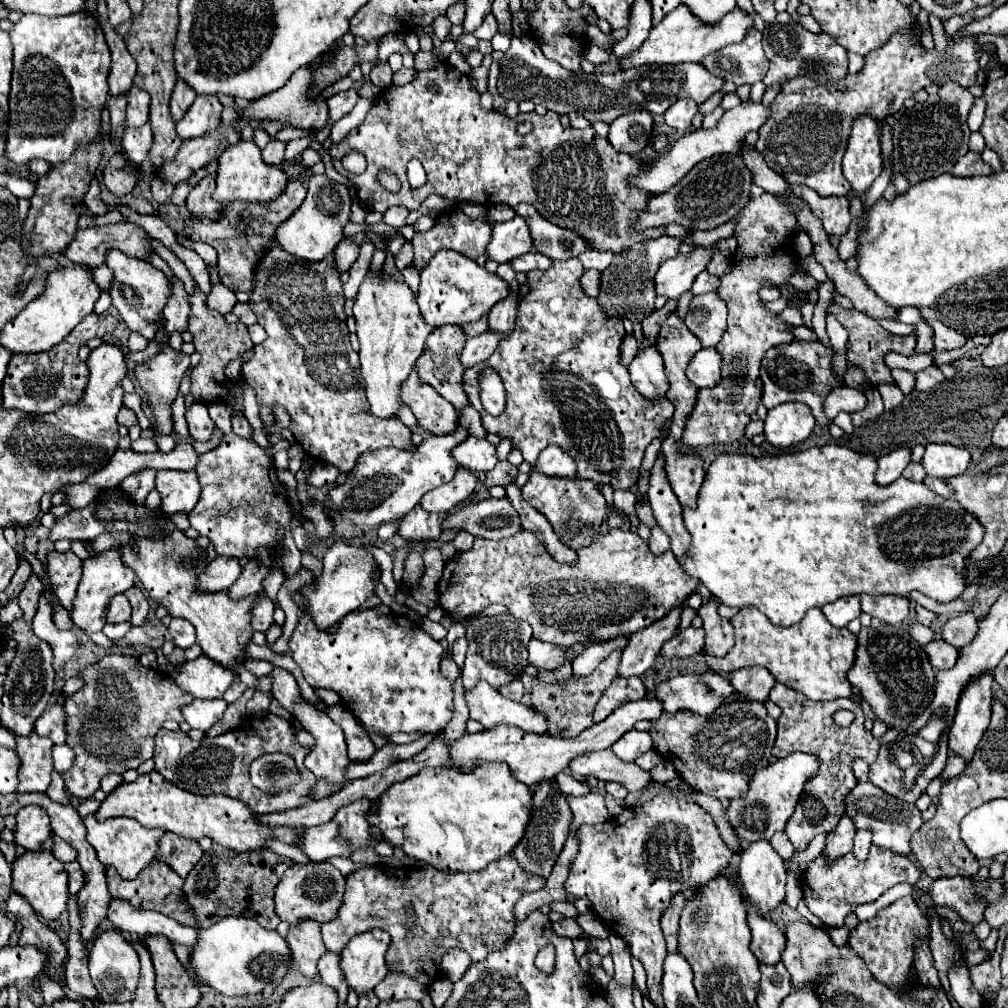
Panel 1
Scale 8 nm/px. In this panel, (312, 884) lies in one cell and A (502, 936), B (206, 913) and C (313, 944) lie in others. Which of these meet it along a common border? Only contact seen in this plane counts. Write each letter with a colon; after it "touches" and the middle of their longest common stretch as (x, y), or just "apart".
A: touches (339, 905)
B: touches (274, 893)
C: touches (306, 919)

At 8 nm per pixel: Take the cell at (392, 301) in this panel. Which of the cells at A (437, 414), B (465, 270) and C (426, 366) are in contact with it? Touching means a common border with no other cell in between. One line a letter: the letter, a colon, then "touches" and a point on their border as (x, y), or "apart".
A: touches (401, 383)
B: touches (422, 316)
C: touches (423, 347)

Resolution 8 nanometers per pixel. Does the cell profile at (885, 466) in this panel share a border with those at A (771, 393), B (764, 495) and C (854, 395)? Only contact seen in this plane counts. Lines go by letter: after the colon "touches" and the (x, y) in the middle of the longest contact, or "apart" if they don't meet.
A: apart
B: touches (877, 482)
C: apart

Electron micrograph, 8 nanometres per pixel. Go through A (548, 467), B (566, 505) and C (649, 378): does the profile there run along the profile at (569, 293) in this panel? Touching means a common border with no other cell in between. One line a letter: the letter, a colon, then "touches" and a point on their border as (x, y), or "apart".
A: touches (565, 452)
B: touches (589, 480)
C: touches (638, 392)

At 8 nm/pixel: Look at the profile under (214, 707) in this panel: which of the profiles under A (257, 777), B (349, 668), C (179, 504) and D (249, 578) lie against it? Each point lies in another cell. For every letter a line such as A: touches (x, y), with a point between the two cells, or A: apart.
A: apart
B: apart
C: apart
D: apart

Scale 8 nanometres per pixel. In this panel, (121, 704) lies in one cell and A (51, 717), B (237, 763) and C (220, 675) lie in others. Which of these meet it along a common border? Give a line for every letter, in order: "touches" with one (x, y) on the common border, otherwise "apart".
A: touches (64, 723)
B: touches (154, 742)
C: touches (182, 688)

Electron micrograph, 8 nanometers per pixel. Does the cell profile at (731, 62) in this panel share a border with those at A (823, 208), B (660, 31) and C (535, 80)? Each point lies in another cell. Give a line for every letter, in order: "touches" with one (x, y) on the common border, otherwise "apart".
A: apart
B: touches (727, 44)
C: touches (711, 72)

